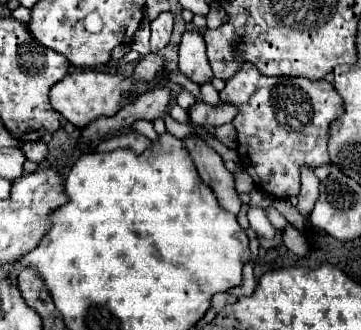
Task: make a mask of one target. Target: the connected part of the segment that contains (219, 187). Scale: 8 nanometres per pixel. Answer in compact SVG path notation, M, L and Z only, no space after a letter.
M199 137L187 139L187 147L201 181L213 189L219 205L225 211L237 215L241 209L239 193L235 191L233 175L225 169L221 157L211 147L207 147Z

